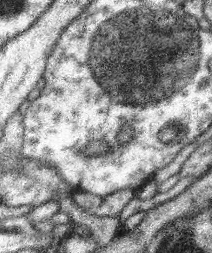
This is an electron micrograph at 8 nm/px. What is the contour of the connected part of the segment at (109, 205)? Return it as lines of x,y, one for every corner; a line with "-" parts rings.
128,187
118,190
109,196
97,196
96,194
81,190
73,191
73,201
77,202
85,211
96,218
119,216
123,208
137,197
138,189

